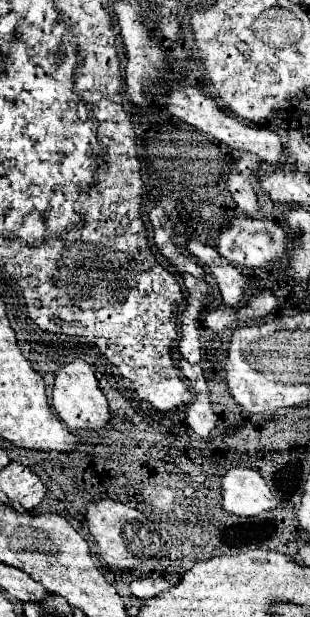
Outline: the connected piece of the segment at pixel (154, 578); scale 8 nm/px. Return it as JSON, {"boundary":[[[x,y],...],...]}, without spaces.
{"boundary":[[[156,573],[138,578],[129,585],[131,593],[141,600],[150,599],[171,587],[164,575]]]}

